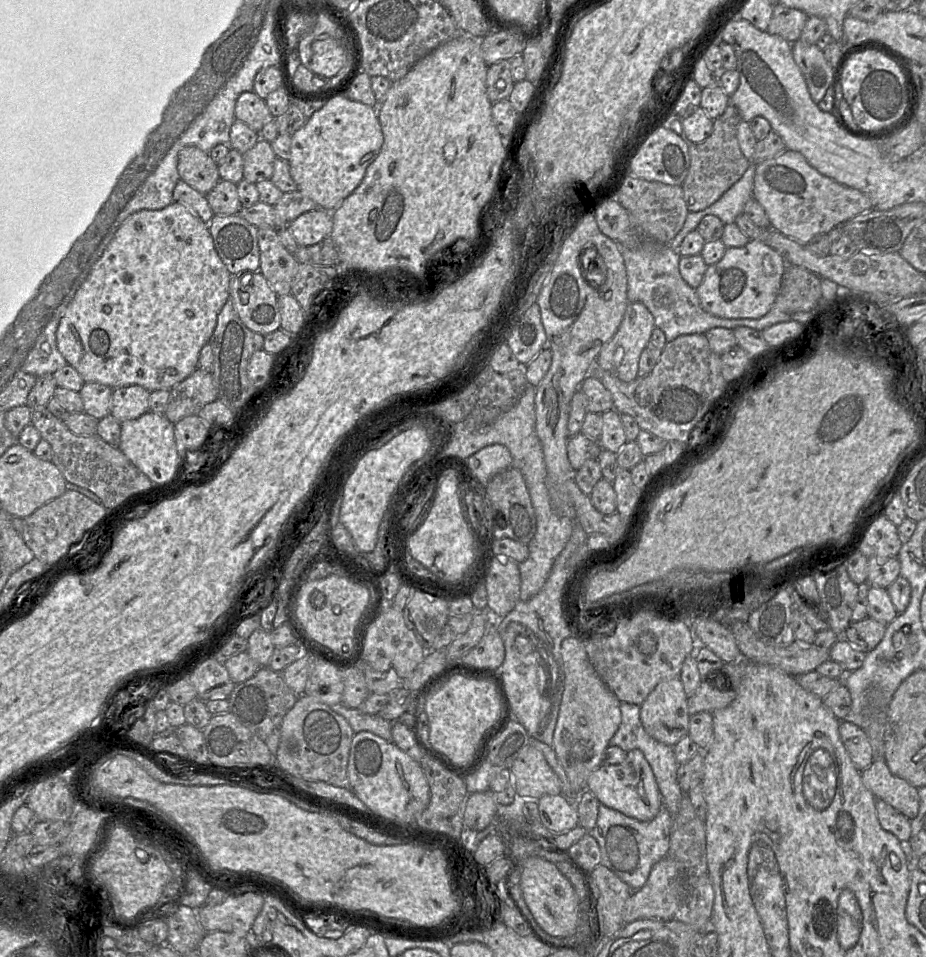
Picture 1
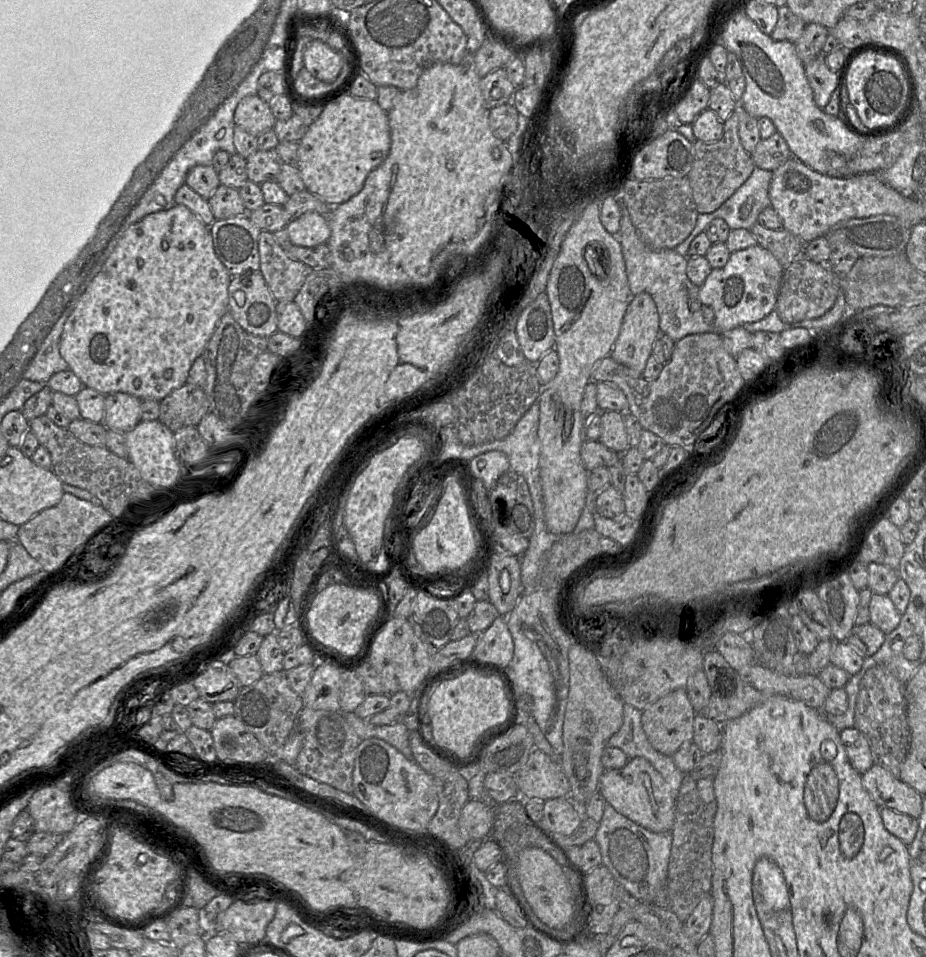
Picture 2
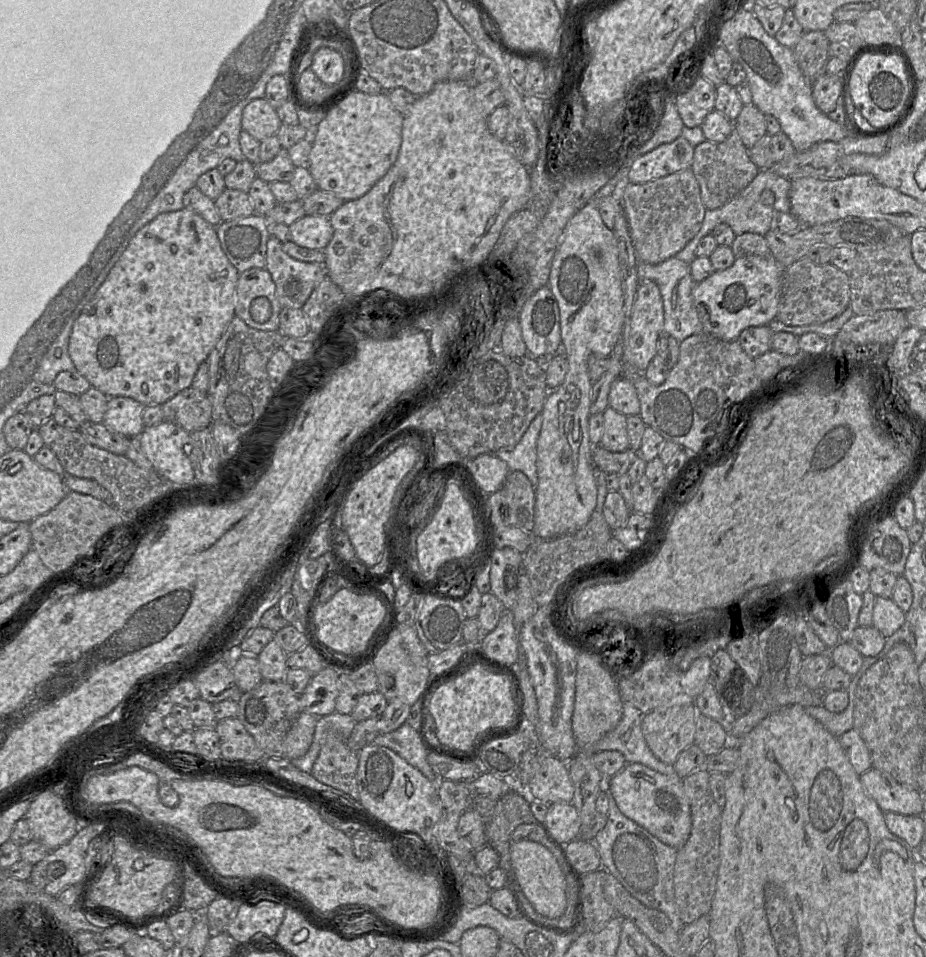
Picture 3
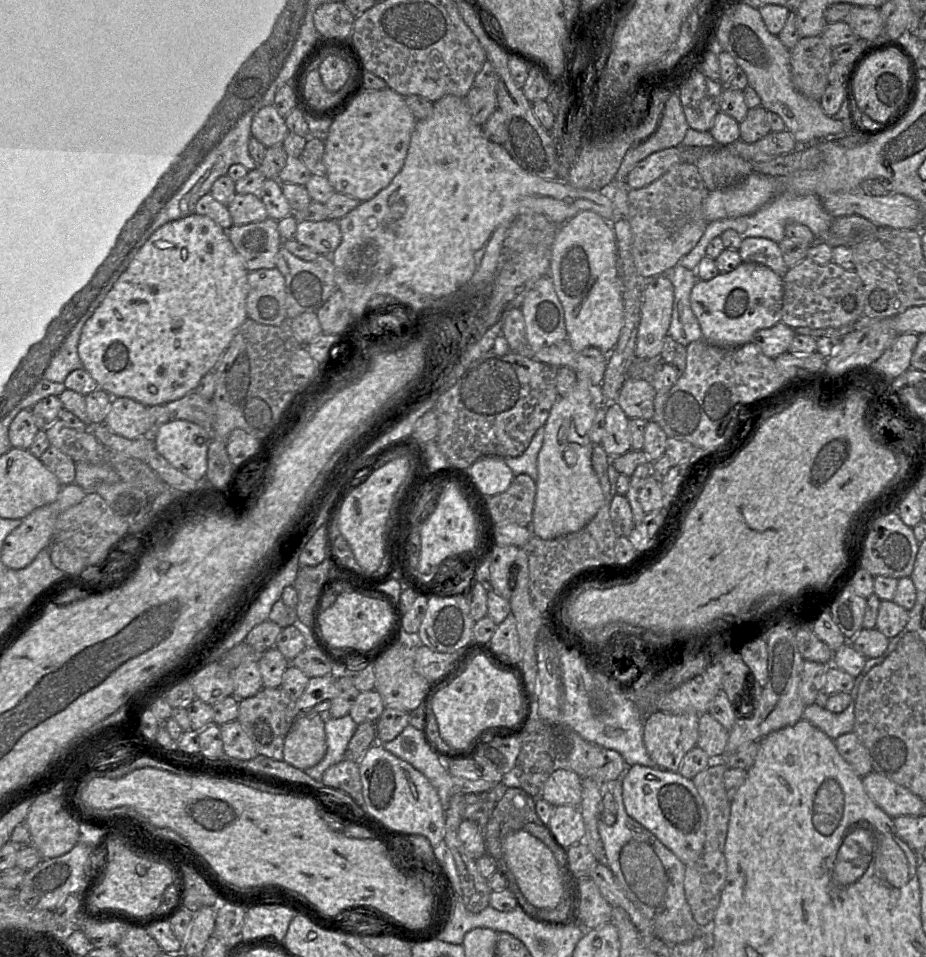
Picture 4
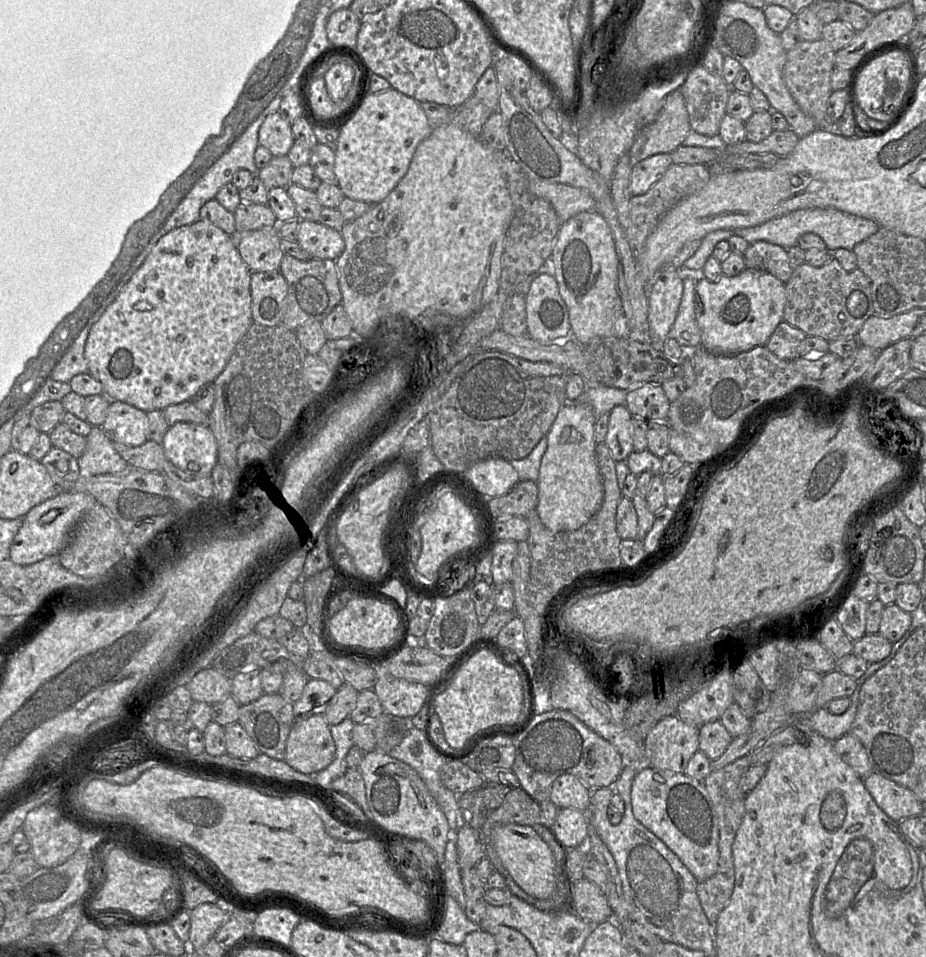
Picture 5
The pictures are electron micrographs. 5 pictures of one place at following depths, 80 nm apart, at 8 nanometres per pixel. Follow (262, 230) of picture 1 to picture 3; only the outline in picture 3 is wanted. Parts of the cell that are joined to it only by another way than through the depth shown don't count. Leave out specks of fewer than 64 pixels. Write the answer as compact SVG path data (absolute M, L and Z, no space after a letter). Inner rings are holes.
M273 235L267 242L265 269L276 285L276 296L282 308L302 308L313 290L327 277L325 264L294 259L282 249L282 243Z

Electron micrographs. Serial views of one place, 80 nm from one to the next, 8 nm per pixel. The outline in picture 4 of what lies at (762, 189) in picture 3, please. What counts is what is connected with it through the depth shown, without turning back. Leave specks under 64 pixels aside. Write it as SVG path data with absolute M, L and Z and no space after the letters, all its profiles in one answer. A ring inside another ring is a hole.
M782 194L771 199L753 214L709 222L698 244L687 255L682 257L678 264L695 271L701 259L706 256L706 248L711 240L720 237L727 229L735 230L742 239L748 237L763 237L779 243L786 237L785 226L788 222L798 222L808 227L815 235L816 241L822 241L832 248L844 246L845 240L832 232L831 224L833 219L834 218L824 209L820 198L814 194Z

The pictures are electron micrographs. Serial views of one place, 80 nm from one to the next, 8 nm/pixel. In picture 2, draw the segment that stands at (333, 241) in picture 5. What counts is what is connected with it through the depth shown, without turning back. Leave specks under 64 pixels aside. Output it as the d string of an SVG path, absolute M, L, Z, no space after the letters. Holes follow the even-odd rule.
M308 212L292 219L286 229L291 243L301 247L324 244L331 234L328 216L316 212Z

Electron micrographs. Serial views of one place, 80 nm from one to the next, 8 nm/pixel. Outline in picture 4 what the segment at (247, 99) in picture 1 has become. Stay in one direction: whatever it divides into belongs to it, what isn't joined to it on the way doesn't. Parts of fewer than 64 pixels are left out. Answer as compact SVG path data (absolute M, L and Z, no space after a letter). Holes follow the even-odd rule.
M272 105L264 106L254 114L251 135L266 148L282 145L288 134L284 118Z

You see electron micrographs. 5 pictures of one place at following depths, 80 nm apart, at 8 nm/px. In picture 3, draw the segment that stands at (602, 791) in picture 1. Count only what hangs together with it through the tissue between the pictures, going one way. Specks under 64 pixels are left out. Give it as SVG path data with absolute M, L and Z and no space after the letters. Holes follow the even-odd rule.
M627 763L620 772L607 779L607 789L625 817L675 849L685 844L691 831L691 814L681 778L671 780L643 764Z

